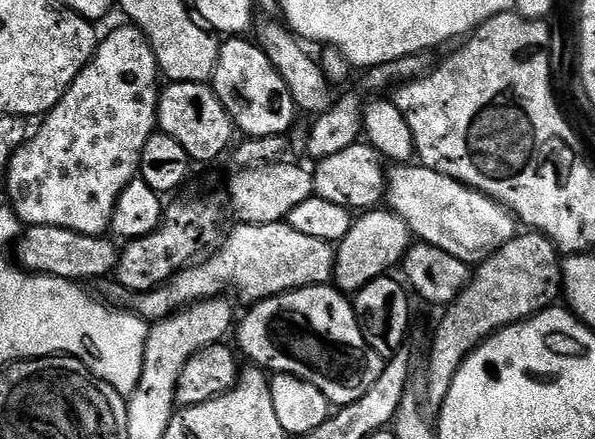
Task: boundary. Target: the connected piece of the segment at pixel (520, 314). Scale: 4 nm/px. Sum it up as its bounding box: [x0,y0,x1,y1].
[427,231,561,406]

